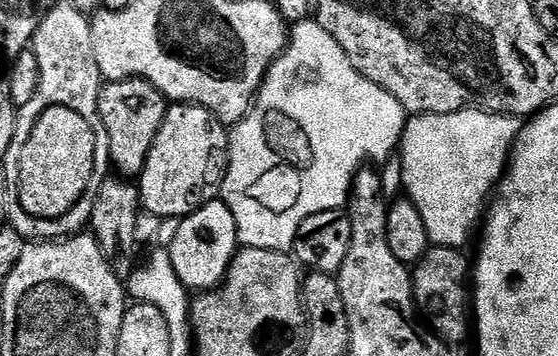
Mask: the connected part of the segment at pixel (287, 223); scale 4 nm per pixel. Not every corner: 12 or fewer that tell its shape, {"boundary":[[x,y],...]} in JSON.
{"boundary":[[296,21],[229,133],[239,245],[290,250],[408,114]]}

